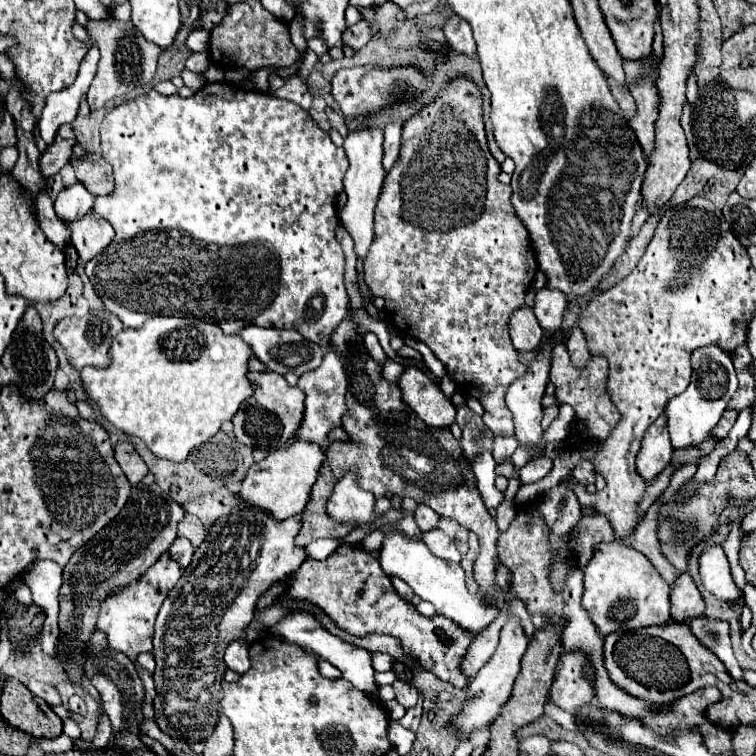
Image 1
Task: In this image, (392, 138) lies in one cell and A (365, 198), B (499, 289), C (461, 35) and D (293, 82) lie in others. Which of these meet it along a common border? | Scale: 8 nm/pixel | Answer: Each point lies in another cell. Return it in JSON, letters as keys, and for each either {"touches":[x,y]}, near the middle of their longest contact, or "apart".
{"A":{"touches":[383,152]},"B":{"touches":[400,146]},"C":"apart","D":"apart"}

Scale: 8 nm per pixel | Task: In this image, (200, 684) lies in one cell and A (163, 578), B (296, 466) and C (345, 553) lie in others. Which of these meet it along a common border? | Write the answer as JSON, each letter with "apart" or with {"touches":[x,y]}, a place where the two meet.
{"A":{"touches":[160,608]},"B":{"touches":[270,512]},"C":{"touches":[300,565]}}

